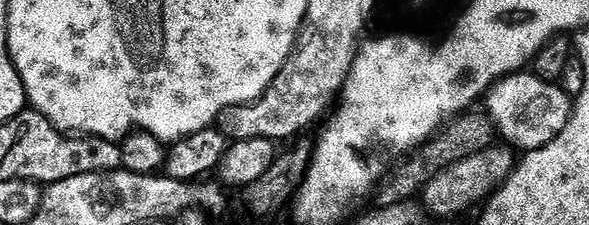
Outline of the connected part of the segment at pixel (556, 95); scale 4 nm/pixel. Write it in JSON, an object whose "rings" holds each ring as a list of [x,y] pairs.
{"rings":[[[534,72],[509,74],[486,95],[486,114],[509,147],[520,152],[550,146],[571,120],[573,99],[560,84],[539,78]]]}

